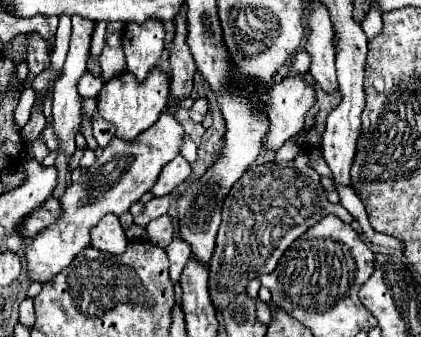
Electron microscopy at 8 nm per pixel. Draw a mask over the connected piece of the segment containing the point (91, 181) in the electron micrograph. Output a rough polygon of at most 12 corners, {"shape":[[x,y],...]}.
{"shape":[[164,111],[134,141],[114,137],[26,245],[26,279],[48,283],[126,213],[178,155]]}

